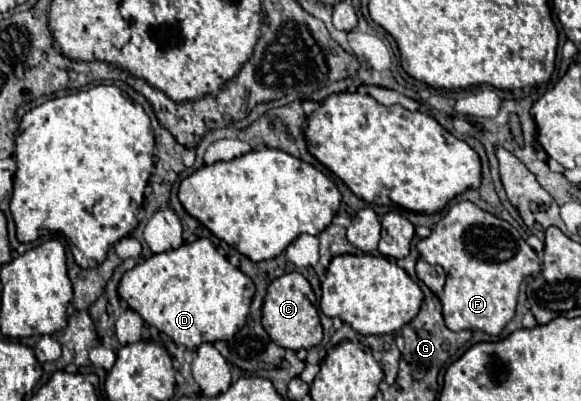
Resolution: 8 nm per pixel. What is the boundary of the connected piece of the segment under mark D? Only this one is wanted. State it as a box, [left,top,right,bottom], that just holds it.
[117,239,255,349]

